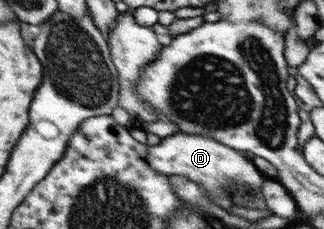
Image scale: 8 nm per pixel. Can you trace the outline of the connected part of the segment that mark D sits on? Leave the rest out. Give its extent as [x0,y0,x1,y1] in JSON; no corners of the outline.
[146,133,264,205]

